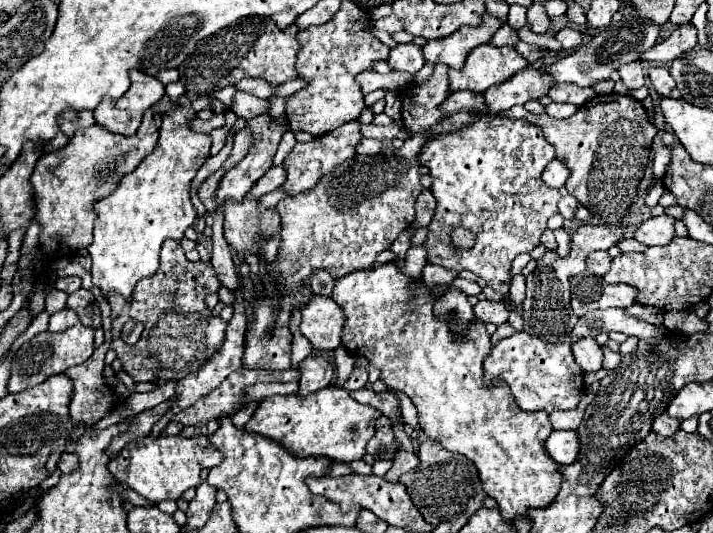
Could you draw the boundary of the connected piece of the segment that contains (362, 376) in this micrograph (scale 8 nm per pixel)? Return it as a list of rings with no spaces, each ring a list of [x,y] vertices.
[[[355,368],[351,373],[351,377],[347,379],[347,383],[343,385],[345,391],[355,391],[355,389],[363,389],[368,382],[368,372],[365,368]]]

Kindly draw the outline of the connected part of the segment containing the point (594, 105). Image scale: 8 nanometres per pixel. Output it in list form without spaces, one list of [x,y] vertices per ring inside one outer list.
[[[617,93],[595,95],[589,103],[581,105],[577,109],[577,113],[569,119],[553,119],[549,115],[533,115],[523,105],[517,105],[501,115],[521,117],[521,119],[527,119],[529,123],[543,129],[545,139],[555,147],[557,159],[563,161],[567,165],[567,169],[571,171],[571,175],[565,183],[567,191],[573,193],[573,197],[579,199],[579,203],[593,215],[595,221],[591,221],[591,223],[615,225],[625,219],[625,215],[629,213],[633,199],[639,191],[639,183],[643,179],[643,173],[645,173],[645,167],[649,161],[649,147],[651,147],[653,137],[657,133],[655,125],[647,117],[647,111],[643,109],[643,105],[637,99],[627,97],[627,95],[617,95]]]

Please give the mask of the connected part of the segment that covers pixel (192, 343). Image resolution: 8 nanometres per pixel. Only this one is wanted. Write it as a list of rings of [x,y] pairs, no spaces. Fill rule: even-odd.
[[[167,239],[161,247],[159,269],[155,271],[155,275],[137,283],[137,287],[133,291],[135,293],[133,303],[125,303],[119,295],[109,295],[109,303],[111,303],[111,309],[113,309],[113,313],[111,313],[111,317],[113,317],[111,349],[117,353],[117,359],[123,363],[123,369],[135,379],[135,383],[153,381],[153,379],[181,381],[185,375],[191,375],[191,373],[199,371],[201,365],[205,365],[203,361],[207,361],[215,353],[215,349],[223,343],[225,329],[227,329],[227,321],[223,321],[221,317],[213,317],[211,309],[205,305],[205,297],[209,293],[215,293],[217,289],[219,289],[219,279],[217,279],[213,267],[203,263],[203,261],[199,261],[199,263],[187,261],[181,245],[173,239]],[[129,319],[145,323],[141,339],[135,345],[127,345],[121,339],[121,327]]]

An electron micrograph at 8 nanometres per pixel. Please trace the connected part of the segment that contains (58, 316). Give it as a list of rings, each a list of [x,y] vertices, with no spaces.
[[[63,309],[63,311],[57,311],[57,313],[51,315],[51,319],[49,319],[49,331],[51,333],[53,331],[65,331],[65,329],[77,325],[77,323],[79,323],[77,313],[71,311],[71,309]]]

